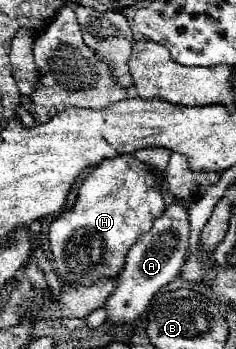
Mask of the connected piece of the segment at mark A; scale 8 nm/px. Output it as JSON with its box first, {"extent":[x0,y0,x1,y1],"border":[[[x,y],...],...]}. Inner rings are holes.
{"extent":[104,205,190,325],"border":[[[180,205],[166,207],[162,217],[154,221],[148,235],[142,235],[126,255],[126,265],[116,277],[116,289],[106,299],[106,305],[104,305],[110,323],[114,325],[132,323],[134,319],[138,319],[148,307],[150,299],[180,273],[184,265],[186,247],[188,247],[188,233],[190,233],[190,227],[188,227],[186,207],[180,207]]]}

